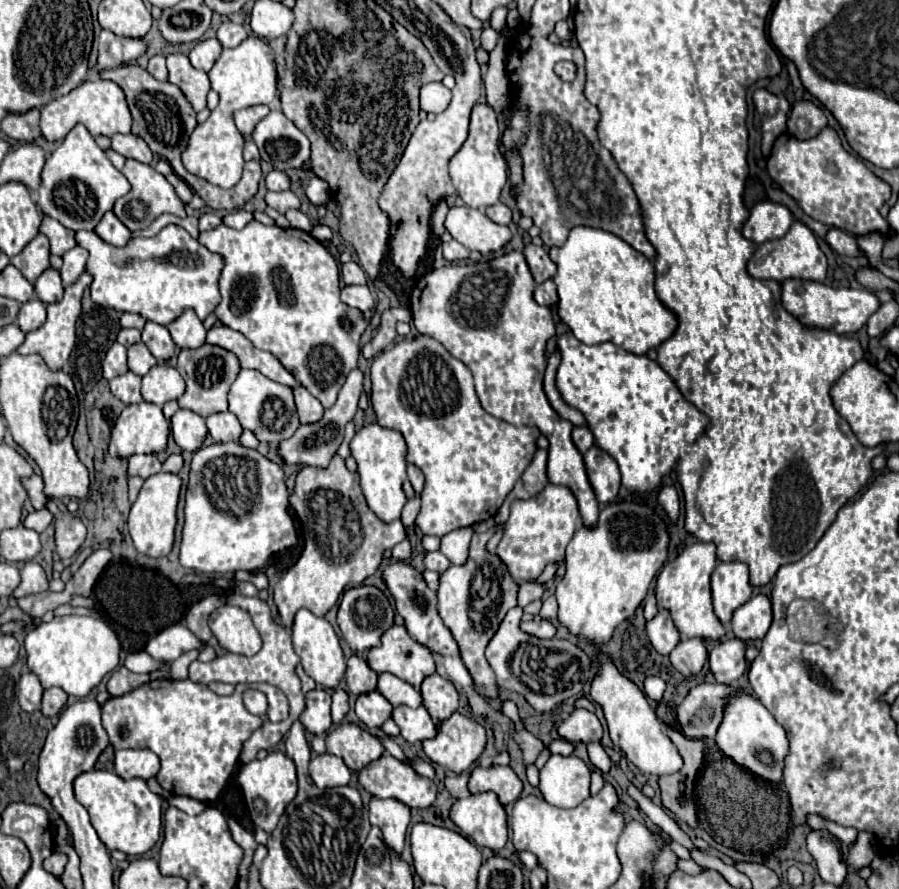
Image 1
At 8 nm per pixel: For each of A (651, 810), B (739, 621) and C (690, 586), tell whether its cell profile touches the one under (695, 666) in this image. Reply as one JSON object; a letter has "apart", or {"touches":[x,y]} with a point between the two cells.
{"A":"apart","B":"apart","C":{"touches":[693,637]}}

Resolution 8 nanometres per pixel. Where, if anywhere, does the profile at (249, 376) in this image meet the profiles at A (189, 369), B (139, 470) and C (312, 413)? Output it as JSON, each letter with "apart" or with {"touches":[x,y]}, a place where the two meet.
{"A":{"touches":[229,389]},"B":"apart","C":{"touches":[295,406]}}

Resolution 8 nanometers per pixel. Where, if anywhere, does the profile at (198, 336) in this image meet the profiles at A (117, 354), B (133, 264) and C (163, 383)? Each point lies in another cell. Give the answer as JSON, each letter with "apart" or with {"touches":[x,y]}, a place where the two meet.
{"A":"apart","B":{"touches":[182,314]},"C":"apart"}

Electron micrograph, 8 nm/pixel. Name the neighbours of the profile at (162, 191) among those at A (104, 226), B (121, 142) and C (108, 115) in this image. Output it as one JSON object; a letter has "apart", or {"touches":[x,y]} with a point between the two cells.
{"A":{"touches":[121,221]},"B":{"touches":[139,161]},"C":"apart"}

